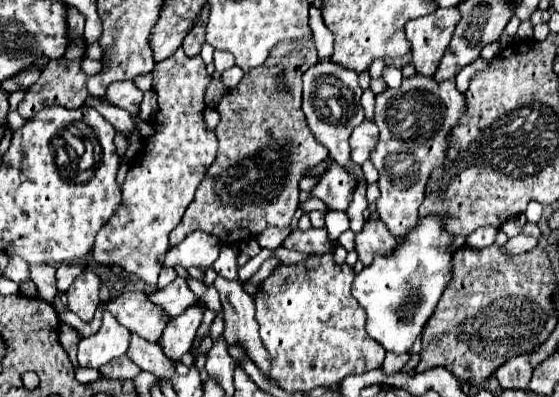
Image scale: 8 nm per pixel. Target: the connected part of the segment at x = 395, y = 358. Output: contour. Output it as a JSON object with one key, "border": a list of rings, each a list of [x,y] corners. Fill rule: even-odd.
{"border":[[[387,353],[385,355],[385,361],[383,361],[383,367],[381,369],[389,369],[389,373],[397,373],[405,363],[409,361],[409,355],[395,355],[395,353]]]}

